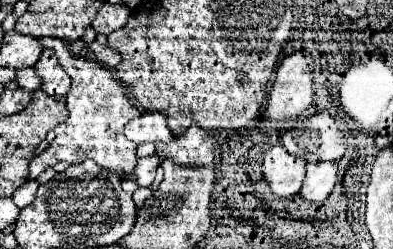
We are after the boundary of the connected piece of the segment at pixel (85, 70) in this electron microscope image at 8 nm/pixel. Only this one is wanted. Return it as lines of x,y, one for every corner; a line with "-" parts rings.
42,37
40,43
44,49
52,49
56,53
60,65
70,75
71,88
65,96
70,115
64,123
60,123
54,129
56,139
50,143
50,147
32,159
28,179
36,179
46,167
52,167
62,159
68,163
80,163
84,159
92,159
108,171
116,171
120,175
132,173
138,157
136,157
136,145
124,137
124,125
130,119
140,117
140,111
124,95
122,85
112,77
110,69
106,69
104,65
72,55
64,41
56,37

